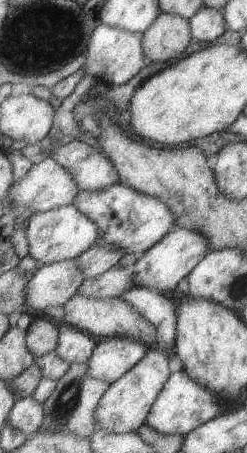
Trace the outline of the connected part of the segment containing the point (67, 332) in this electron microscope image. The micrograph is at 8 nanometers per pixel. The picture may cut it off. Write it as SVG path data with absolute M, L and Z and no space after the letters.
M61 322L58 330L59 341L55 348L58 356L70 364L86 363L96 346L92 336L66 322Z

